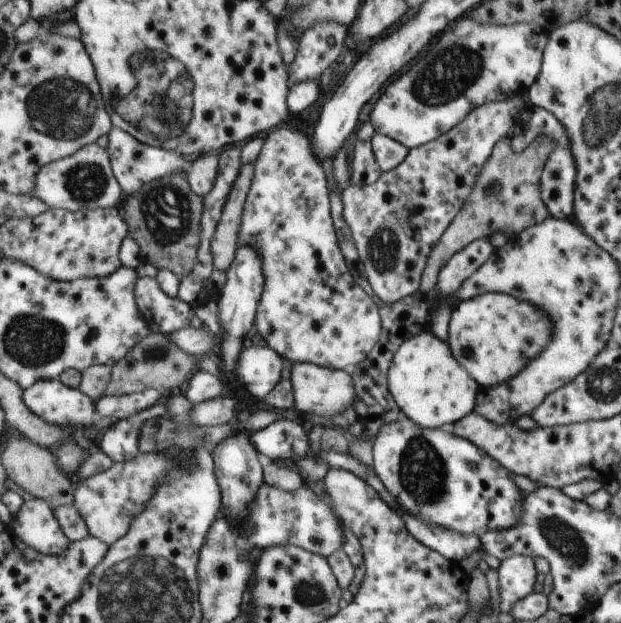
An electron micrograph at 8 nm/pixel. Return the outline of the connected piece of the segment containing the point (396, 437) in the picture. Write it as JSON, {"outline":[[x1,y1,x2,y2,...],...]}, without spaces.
{"outline":[[401,415,398,421,384,426,373,439,373,460,374,475,382,481,398,509,431,526,481,538,491,531,511,530,522,519,524,493,511,479,511,471,502,467,477,444,456,434,452,428,421,428]]}

